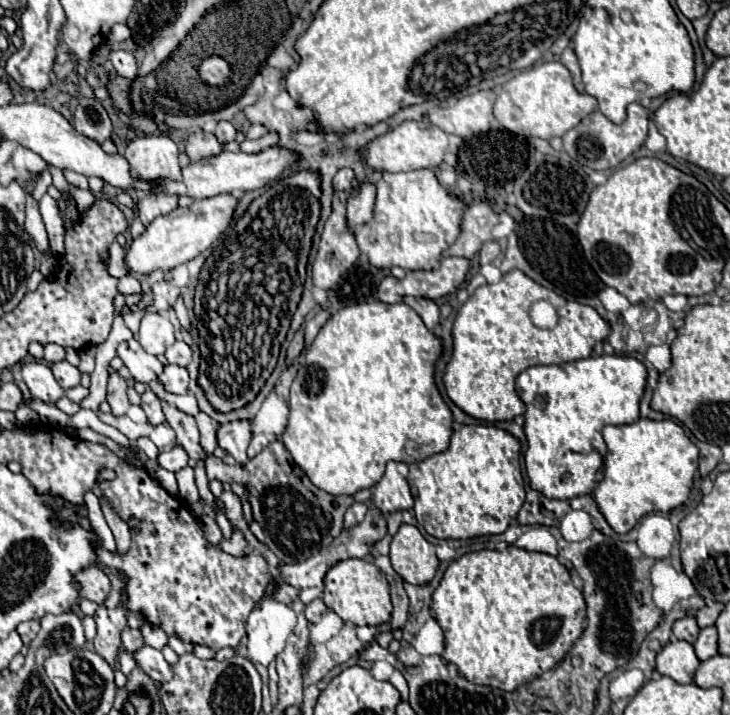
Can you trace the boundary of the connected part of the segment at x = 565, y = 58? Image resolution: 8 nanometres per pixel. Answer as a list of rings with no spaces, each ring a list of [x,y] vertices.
[[[566,48],[566,50],[562,52],[560,62],[562,62],[562,64],[568,68],[568,70],[570,70],[576,90],[578,90],[578,92],[584,92],[584,84],[582,84],[582,78],[580,78],[580,66],[578,66],[578,58],[576,58],[574,50],[572,50],[572,48]]]

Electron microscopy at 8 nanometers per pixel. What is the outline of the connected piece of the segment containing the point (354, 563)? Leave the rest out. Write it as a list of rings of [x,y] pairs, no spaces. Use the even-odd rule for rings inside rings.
[[[348,558],[332,566],[324,578],[324,604],[334,610],[344,622],[352,622],[356,626],[380,626],[390,620],[392,602],[390,602],[390,586],[386,576],[374,566],[370,560]]]

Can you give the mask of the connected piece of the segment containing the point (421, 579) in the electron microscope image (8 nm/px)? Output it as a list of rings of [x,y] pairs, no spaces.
[[[402,524],[394,534],[390,542],[390,560],[392,568],[410,584],[428,584],[440,564],[434,546],[410,524]]]

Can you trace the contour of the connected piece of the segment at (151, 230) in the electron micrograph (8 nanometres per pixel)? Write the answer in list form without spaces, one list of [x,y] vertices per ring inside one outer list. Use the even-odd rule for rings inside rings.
[[[218,194],[212,198],[196,200],[188,208],[176,208],[170,214],[158,216],[146,228],[146,232],[128,246],[124,258],[128,270],[138,274],[150,274],[160,268],[174,268],[178,264],[190,262],[204,250],[208,250],[228,230],[238,202],[240,200],[234,194]]]

